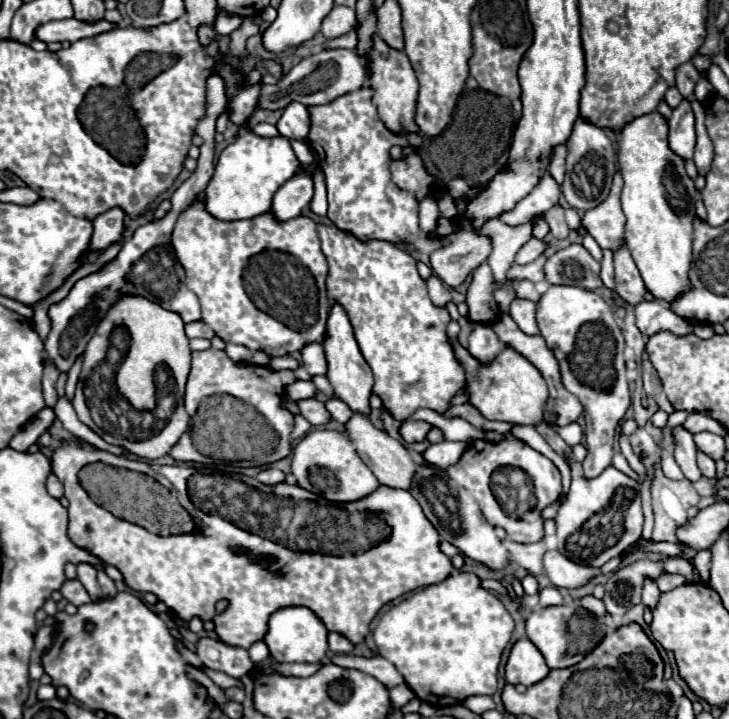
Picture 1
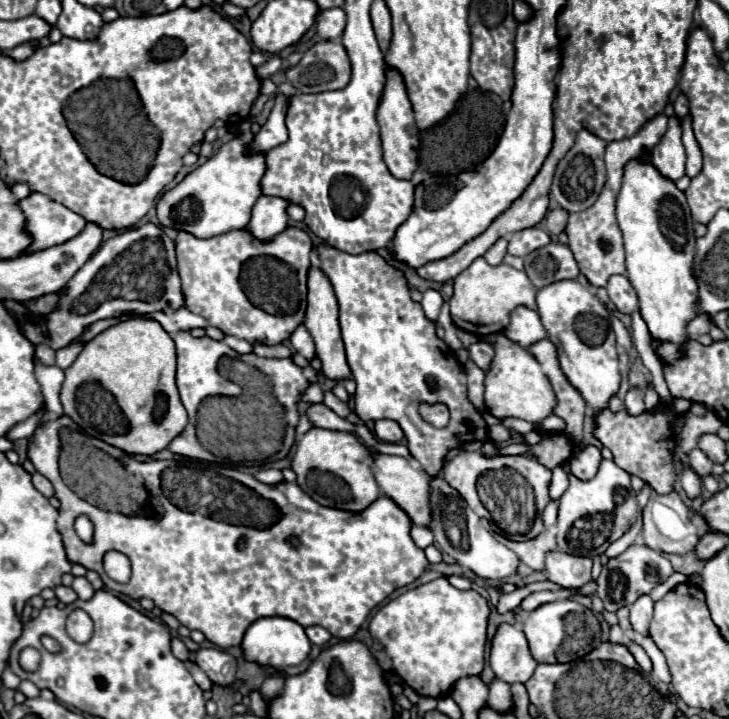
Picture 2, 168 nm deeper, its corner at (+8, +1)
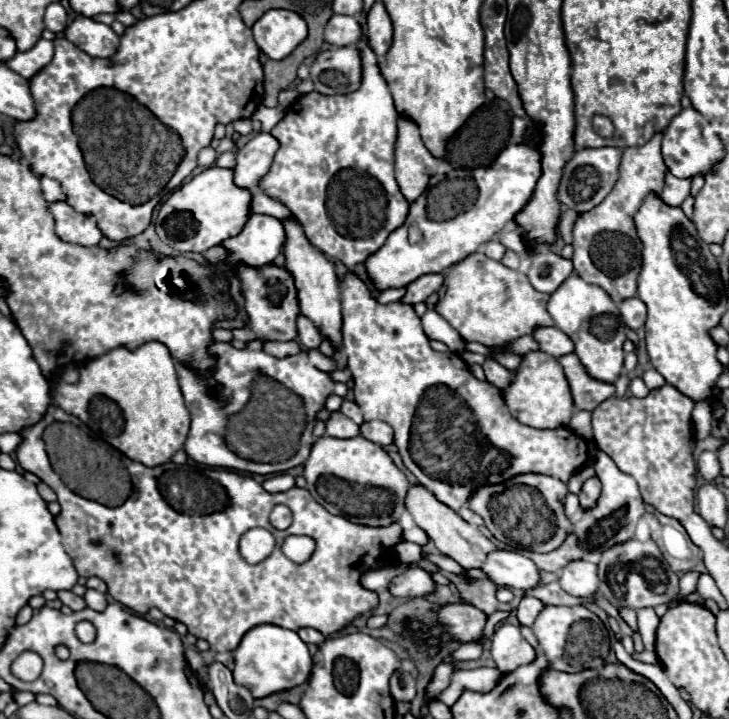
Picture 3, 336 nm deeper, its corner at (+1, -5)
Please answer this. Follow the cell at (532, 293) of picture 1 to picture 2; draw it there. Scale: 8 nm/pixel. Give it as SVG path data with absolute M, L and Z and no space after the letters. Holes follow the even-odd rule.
M478 256L464 272L454 278L454 294L450 298L450 316L452 322L470 334L480 338L502 332L510 322L510 312L518 306L536 310L536 288L530 284L526 272L516 270L508 264L490 266L482 256Z

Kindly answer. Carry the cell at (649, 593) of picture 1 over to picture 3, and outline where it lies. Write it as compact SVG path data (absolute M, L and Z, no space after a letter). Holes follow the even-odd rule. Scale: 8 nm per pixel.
M641 608L637 612L637 620L639 620L639 634L643 638L645 650L653 652L655 650L655 632L659 626L659 616L655 614L653 608Z

